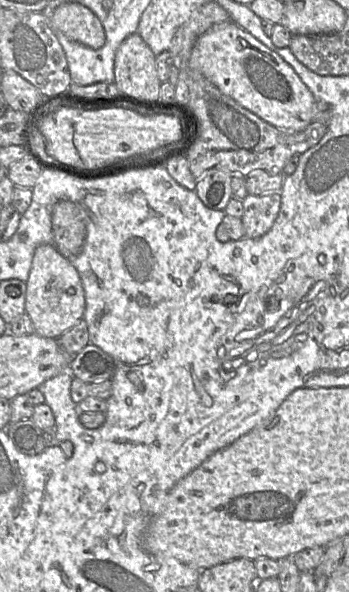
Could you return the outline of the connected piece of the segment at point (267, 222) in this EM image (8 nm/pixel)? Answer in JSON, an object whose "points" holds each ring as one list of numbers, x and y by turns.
{"points":[[281,193,248,194,242,203,244,213,241,219,245,230,244,238,258,239,267,234,276,222,281,207]]}

